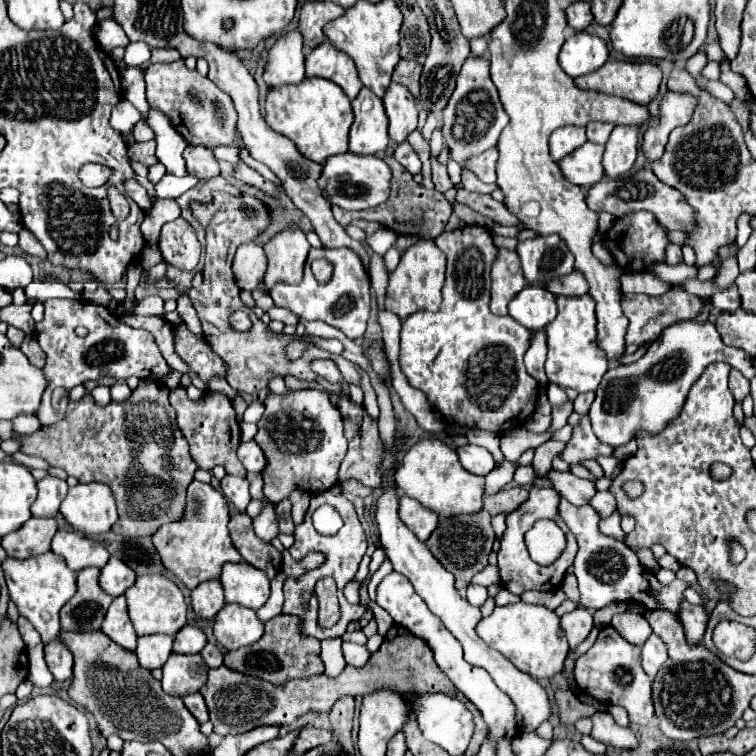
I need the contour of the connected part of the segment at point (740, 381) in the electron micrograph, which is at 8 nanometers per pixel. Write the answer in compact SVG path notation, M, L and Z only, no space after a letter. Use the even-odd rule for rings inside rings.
M732 370L730 372L730 392L734 394L736 400L744 400L744 396L748 394L748 378L744 378L738 370Z

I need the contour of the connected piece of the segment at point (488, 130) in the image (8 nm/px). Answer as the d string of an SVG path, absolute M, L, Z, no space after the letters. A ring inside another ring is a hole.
M468 56L464 62L458 80L456 80L456 90L450 96L448 106L444 108L444 118L442 118L442 136L444 144L450 148L450 156L456 162L464 162L468 156L480 154L494 146L498 142L498 136L502 128L508 124L508 114L502 108L502 102L498 100L496 86L490 78L488 70L488 58L484 56Z

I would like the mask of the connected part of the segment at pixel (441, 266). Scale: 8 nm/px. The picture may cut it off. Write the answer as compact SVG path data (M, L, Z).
M424 238L410 246L400 256L400 264L390 274L390 288L386 288L386 310L400 316L400 320L408 318L418 310L438 312L442 304L442 286L444 286L444 270L446 270L446 256L436 248L432 238Z

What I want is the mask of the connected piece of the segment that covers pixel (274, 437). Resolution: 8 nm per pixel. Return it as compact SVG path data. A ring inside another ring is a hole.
M286 390L284 394L268 394L264 400L266 412L258 422L258 434L254 436L254 442L264 450L268 456L268 468L264 468L264 496L278 504L280 500L288 498L288 494L298 488L312 496L332 488L336 484L336 472L340 468L340 462L346 452L346 436L342 430L342 418L338 408L330 402L328 394L324 390Z

